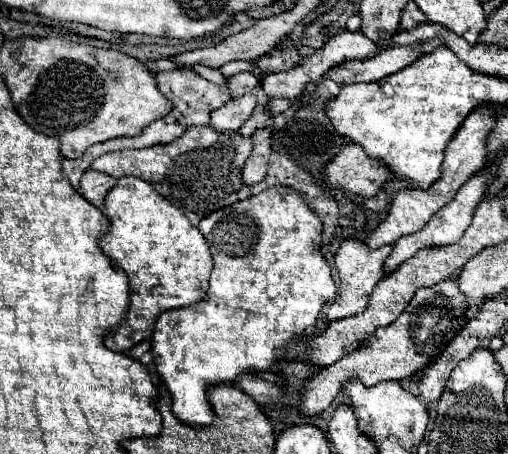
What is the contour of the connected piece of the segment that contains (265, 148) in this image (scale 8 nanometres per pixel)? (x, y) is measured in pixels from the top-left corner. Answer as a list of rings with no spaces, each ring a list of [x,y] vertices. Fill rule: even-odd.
[[[270,128],[256,130],[252,134],[254,138],[254,150],[252,156],[246,160],[244,170],[242,170],[242,182],[244,184],[256,184],[266,176],[268,170],[268,158],[272,154],[270,148]]]

